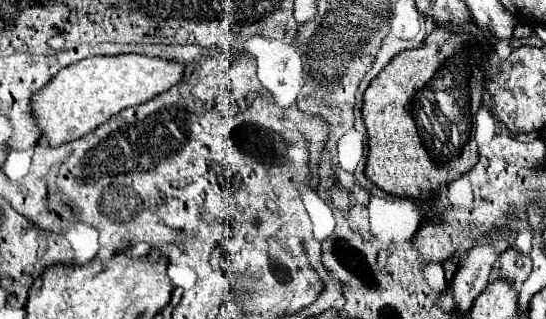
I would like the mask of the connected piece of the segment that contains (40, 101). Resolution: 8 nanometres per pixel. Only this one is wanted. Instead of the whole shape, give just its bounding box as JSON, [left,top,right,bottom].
[32,55,186,145]

